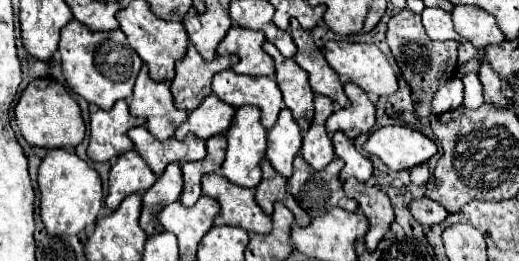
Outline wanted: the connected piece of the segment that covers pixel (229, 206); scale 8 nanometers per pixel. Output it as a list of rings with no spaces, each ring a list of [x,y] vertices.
[[[208,173],[202,177],[202,191],[220,203],[214,225],[242,227],[248,233],[272,231],[272,219],[254,201],[254,189],[238,187],[218,173]]]

